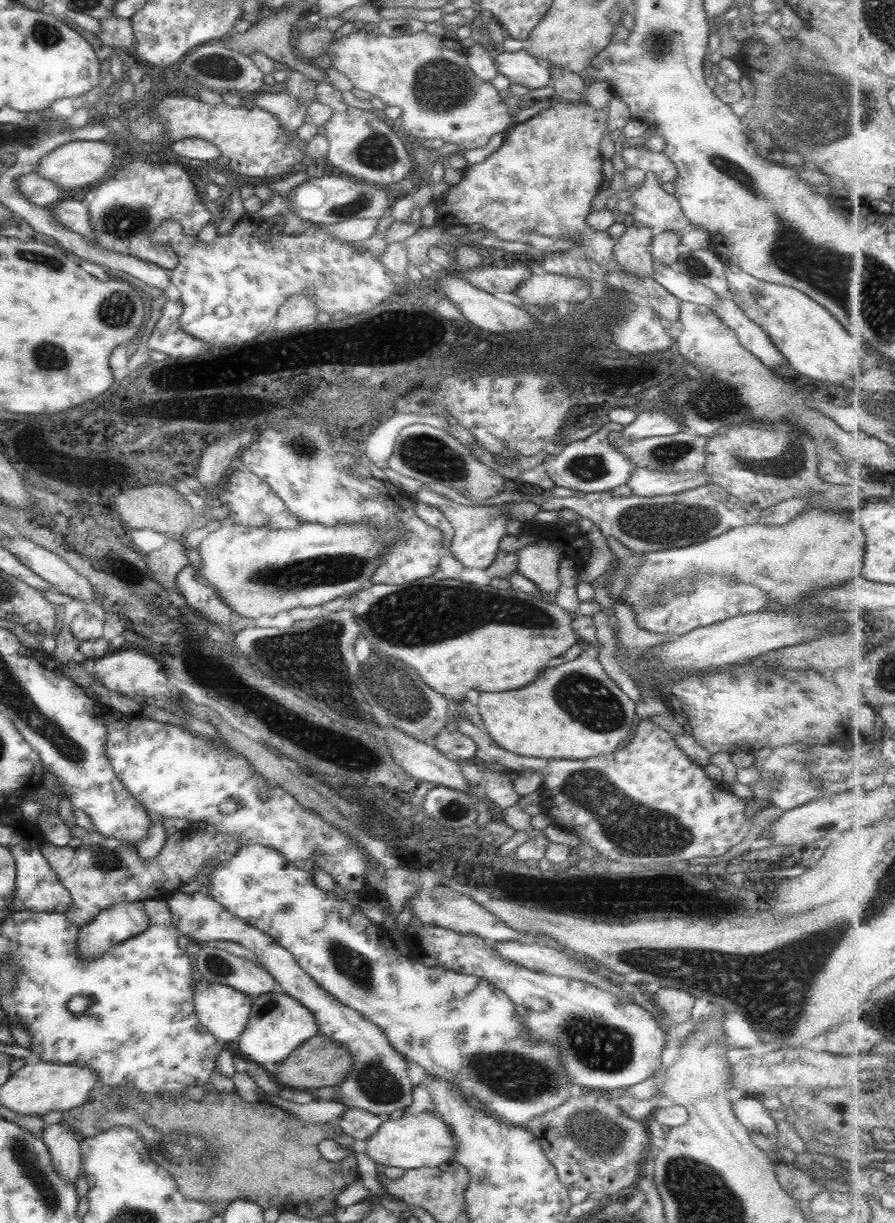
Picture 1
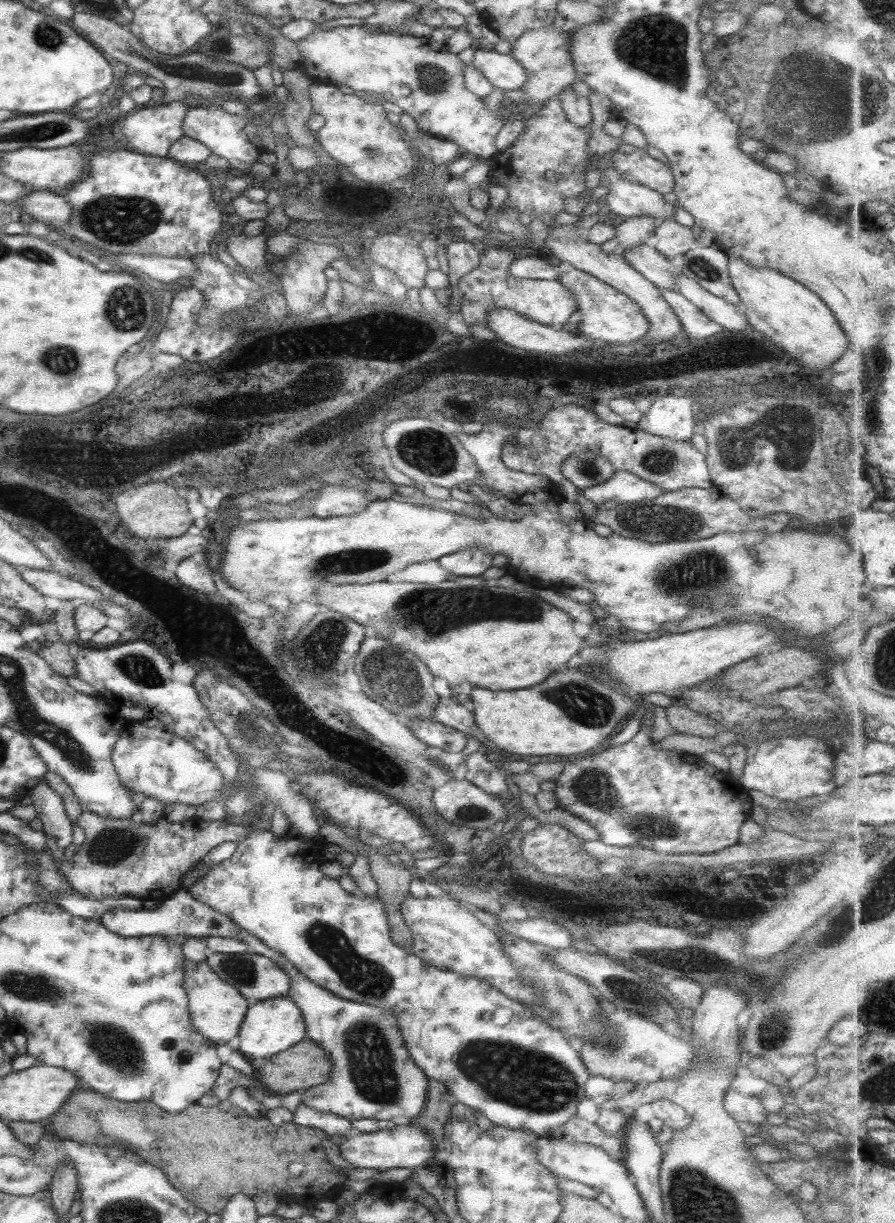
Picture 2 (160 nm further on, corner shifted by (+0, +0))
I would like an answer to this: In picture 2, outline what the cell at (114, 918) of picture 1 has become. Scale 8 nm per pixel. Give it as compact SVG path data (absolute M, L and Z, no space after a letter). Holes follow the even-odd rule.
M176 890L163 903L159 903L154 910L138 909L127 910L127 908L113 908L109 913L97 918L99 924L105 930L117 934L123 938L137 938L145 936L187 936L188 938L199 938L205 940L207 937L231 938L237 940L239 928L229 918L215 912L209 906L197 902L187 891Z

